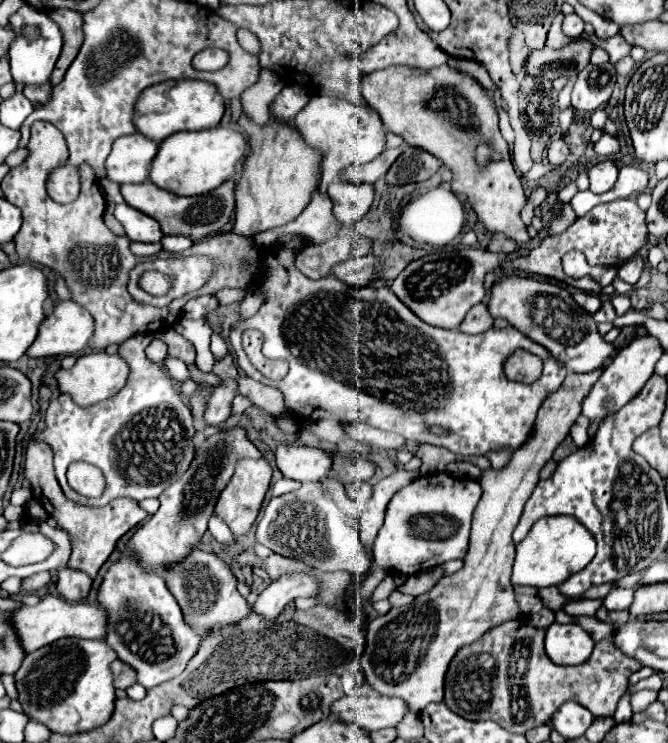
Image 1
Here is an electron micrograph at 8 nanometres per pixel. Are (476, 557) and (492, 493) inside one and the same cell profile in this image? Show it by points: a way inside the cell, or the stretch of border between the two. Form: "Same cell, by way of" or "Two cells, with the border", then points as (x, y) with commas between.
Same cell, by way of (487, 525)

